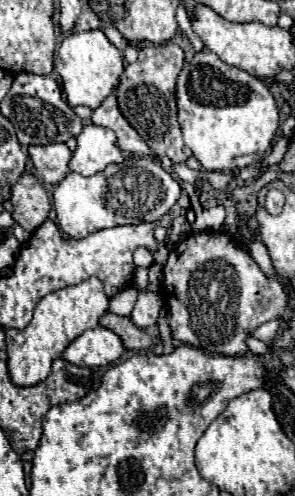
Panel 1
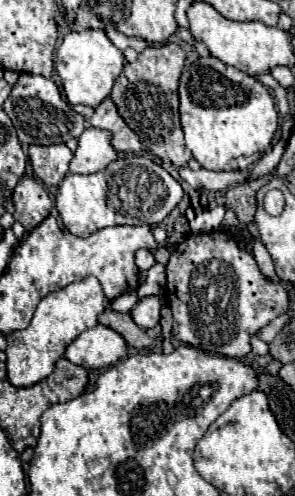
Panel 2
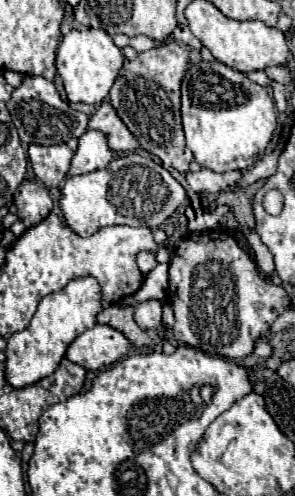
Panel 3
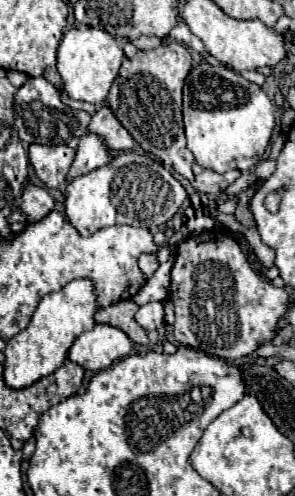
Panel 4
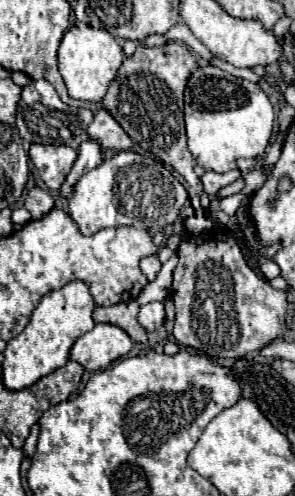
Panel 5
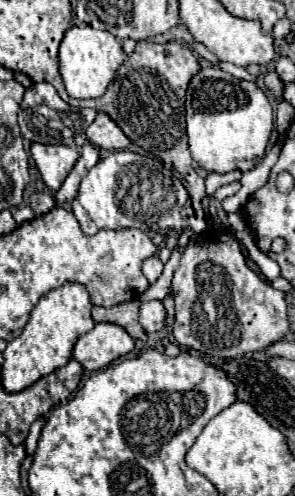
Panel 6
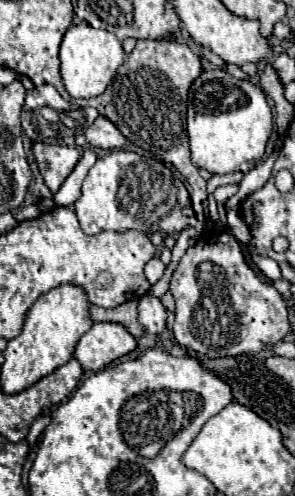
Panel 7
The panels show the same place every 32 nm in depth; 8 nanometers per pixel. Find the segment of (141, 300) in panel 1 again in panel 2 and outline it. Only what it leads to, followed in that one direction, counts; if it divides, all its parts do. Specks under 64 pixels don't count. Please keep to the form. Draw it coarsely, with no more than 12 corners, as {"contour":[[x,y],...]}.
{"contour":[[138,300],[132,320],[144,330],[160,322],[162,300]]}

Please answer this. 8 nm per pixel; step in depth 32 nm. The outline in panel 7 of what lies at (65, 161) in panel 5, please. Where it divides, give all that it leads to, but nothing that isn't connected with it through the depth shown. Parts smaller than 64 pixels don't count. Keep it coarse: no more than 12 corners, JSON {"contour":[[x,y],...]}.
{"contour":[[32,146],[40,176],[50,192],[80,160],[80,150],[70,146]]}

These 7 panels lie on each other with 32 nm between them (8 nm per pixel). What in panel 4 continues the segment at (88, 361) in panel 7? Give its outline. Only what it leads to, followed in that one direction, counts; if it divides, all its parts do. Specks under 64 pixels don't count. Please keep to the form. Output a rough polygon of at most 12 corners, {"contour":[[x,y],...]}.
{"contour":[[96,324],[76,338],[68,358],[98,372],[128,356],[120,328]]}

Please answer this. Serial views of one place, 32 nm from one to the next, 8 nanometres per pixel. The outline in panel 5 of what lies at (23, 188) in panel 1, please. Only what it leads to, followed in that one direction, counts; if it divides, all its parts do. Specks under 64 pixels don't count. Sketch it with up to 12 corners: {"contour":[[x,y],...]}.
{"contour":[[42,188],[26,194],[24,206],[38,220],[52,210],[54,198]]}

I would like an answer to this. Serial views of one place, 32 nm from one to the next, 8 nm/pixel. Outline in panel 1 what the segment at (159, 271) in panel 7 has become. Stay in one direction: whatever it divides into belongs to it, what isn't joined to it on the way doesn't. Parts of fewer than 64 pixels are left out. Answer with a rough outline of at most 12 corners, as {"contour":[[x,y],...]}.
{"contour":[[138,248],[134,262],[140,268],[154,264],[150,250]]}

